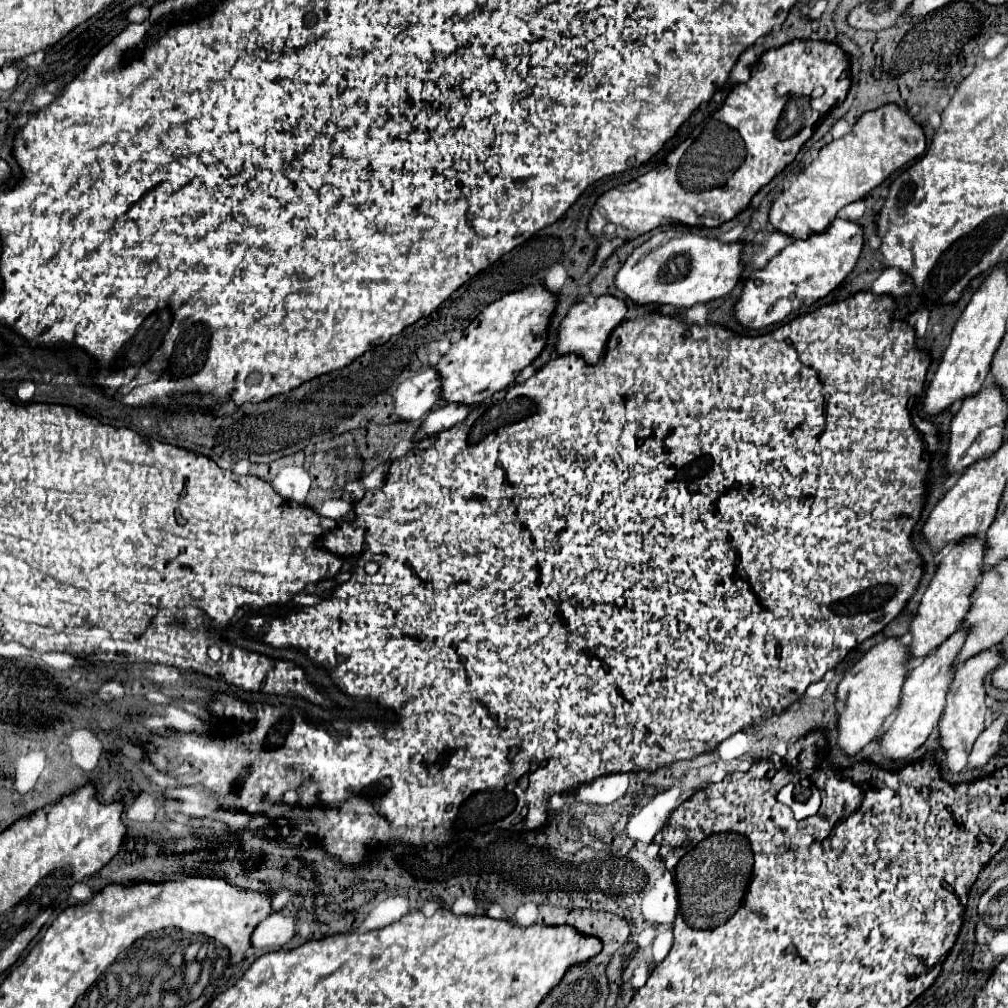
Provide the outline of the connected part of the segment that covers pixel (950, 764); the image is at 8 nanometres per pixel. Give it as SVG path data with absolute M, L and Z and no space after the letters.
M987 650L985 654L977 654L973 658L969 658L969 662L965 662L963 666L959 666L955 670L951 688L947 692L947 702L945 702L945 710L943 716L939 720L939 748L945 754L943 760L943 770L957 774L965 768L967 764L967 756L969 750L975 742L975 738L985 730L985 714L989 712L989 708L985 706L985 682L987 676L991 674L993 668L997 668L1003 662L1003 658L997 652Z

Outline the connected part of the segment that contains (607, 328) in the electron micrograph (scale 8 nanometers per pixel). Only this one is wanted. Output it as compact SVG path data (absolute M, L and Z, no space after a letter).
M597 296L583 302L577 302L569 308L565 318L561 320L557 328L557 340L555 340L555 352L559 356L565 354L577 354L585 360L585 364L597 364L603 356L603 346L613 330L613 326L621 324L623 316L627 314L627 304L613 296Z

